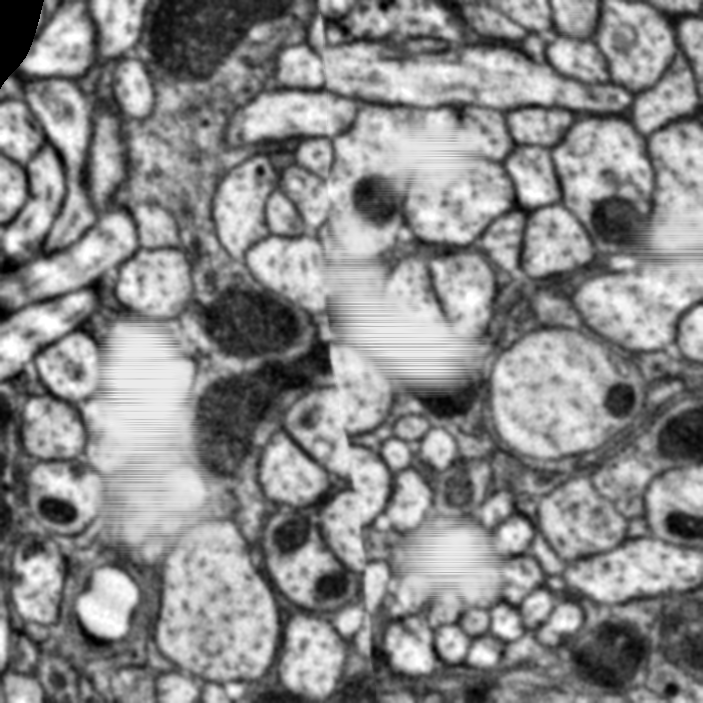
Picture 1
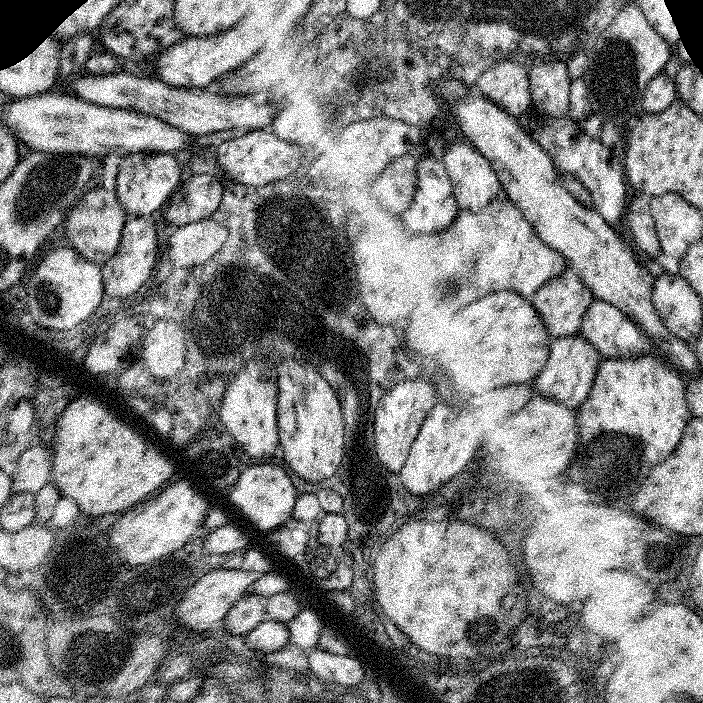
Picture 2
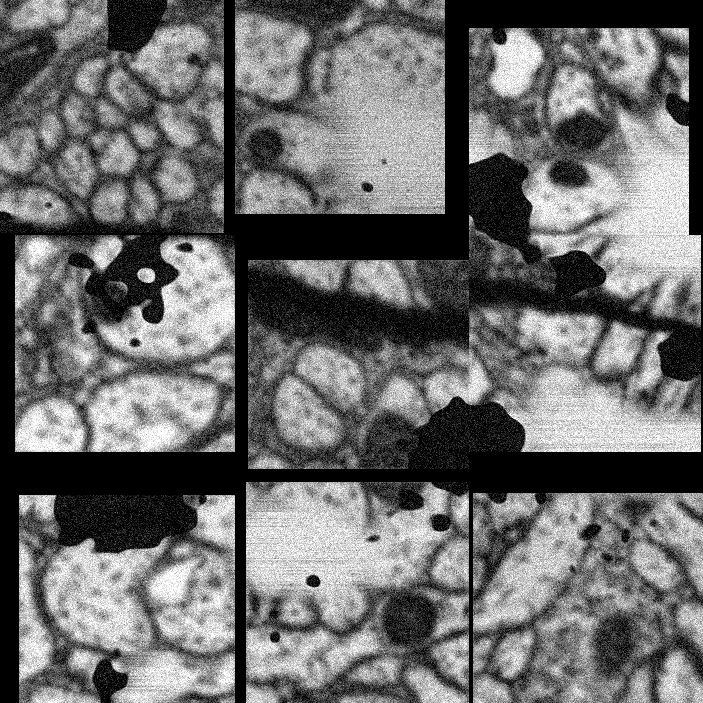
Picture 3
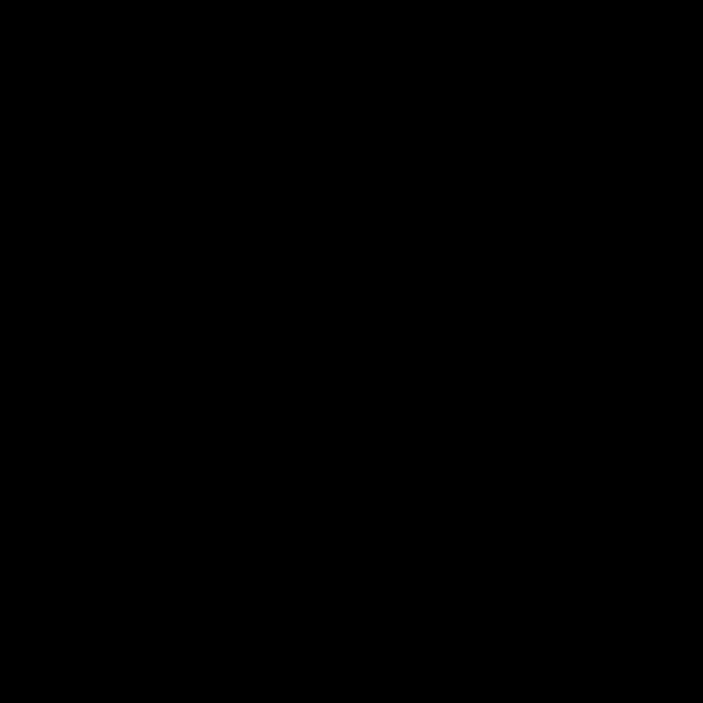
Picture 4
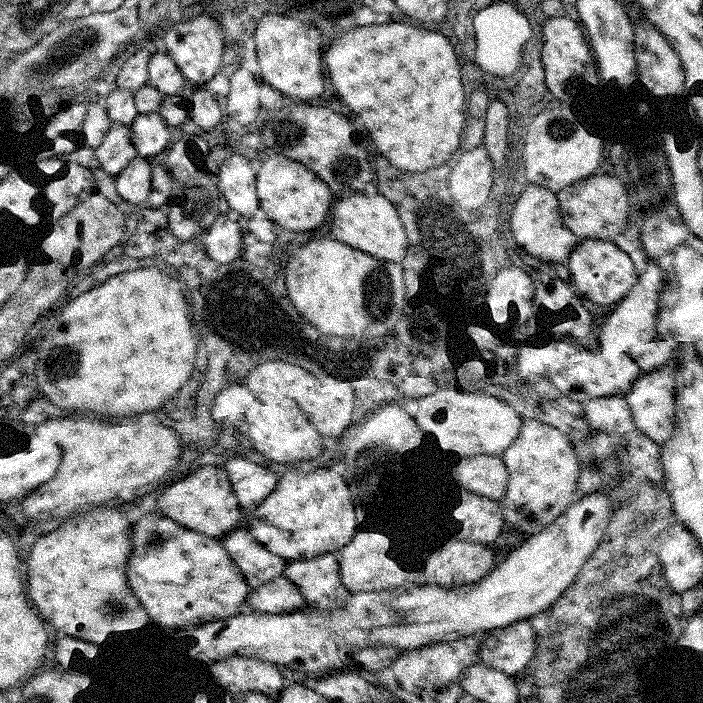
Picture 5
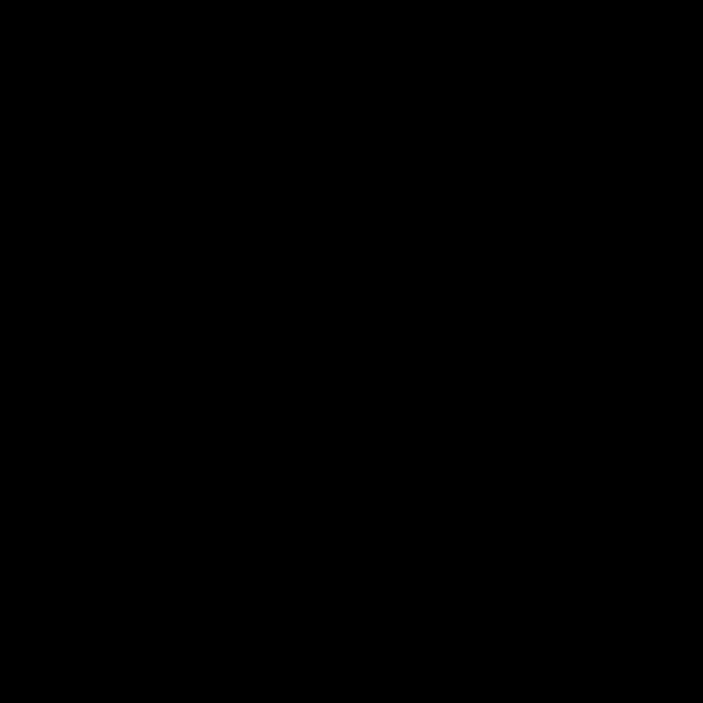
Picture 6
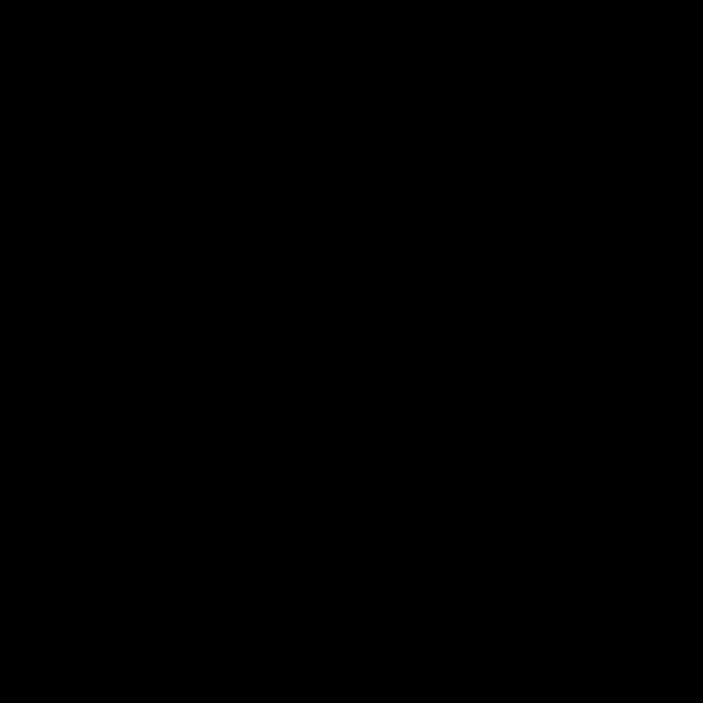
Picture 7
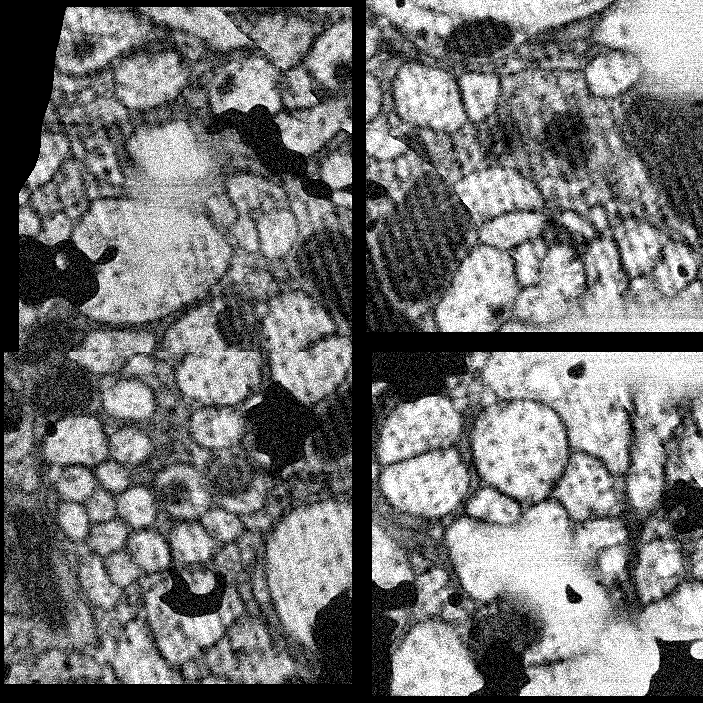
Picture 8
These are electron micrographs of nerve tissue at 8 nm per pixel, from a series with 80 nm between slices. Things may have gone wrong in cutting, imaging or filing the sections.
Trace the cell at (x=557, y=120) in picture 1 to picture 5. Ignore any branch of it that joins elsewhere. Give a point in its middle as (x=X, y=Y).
(x=281, y=596)

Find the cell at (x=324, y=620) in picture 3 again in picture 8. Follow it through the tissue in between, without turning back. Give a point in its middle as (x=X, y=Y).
(x=586, y=488)

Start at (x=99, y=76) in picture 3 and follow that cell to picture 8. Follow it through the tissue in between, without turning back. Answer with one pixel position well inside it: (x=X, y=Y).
(x=73, y=516)

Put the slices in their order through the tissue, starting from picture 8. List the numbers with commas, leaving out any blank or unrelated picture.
8, 2, 1, 5, 3

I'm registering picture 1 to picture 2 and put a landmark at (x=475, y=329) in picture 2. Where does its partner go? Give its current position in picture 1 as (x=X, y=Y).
(x=429, y=200)

